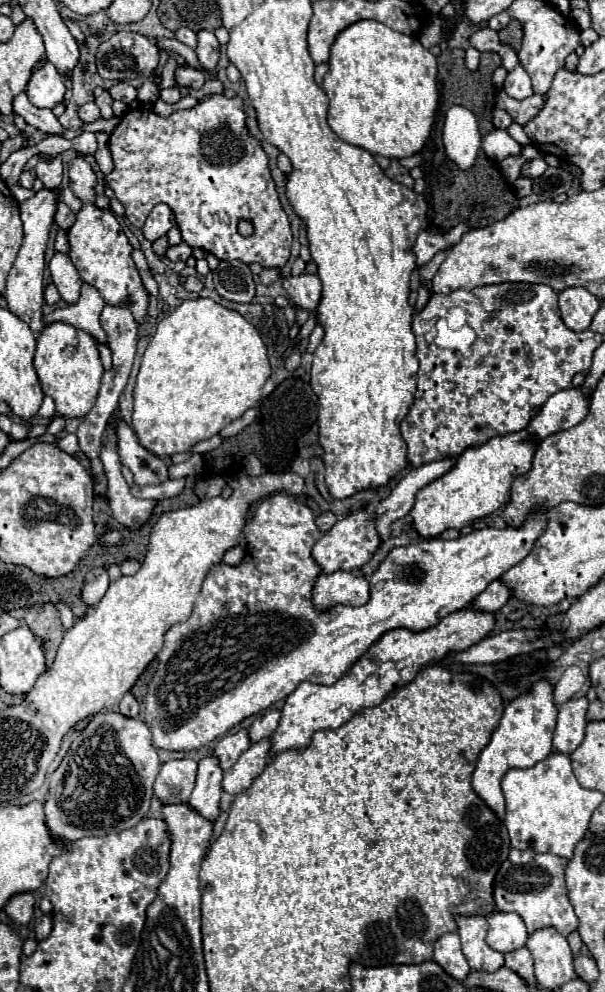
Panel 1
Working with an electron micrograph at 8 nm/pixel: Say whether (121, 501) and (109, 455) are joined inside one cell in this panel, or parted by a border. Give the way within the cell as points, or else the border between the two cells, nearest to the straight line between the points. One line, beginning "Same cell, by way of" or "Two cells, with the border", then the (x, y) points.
Same cell, by way of (113, 495), (115, 487)

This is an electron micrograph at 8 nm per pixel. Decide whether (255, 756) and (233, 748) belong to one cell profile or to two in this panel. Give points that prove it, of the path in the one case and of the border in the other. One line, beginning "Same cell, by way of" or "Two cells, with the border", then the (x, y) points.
Two cells, with the border (223, 772), (233, 767), (234, 763), (242, 756), (242, 753), (245, 753), (251, 747), (251, 744)

